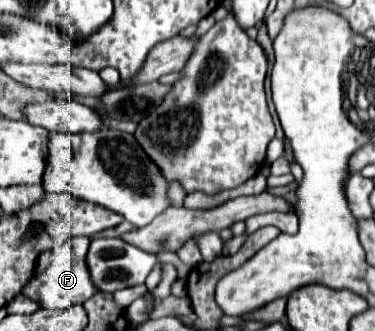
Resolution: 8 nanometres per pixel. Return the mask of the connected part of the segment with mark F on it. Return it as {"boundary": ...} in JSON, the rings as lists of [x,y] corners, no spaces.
{"boundary":[[[72,237],[53,253],[49,267],[31,277],[29,283],[21,289],[21,295],[35,301],[41,309],[67,309],[75,303],[85,303],[89,297],[97,293],[95,285],[89,281],[89,269],[85,265],[85,253],[89,249],[89,237]]]}

